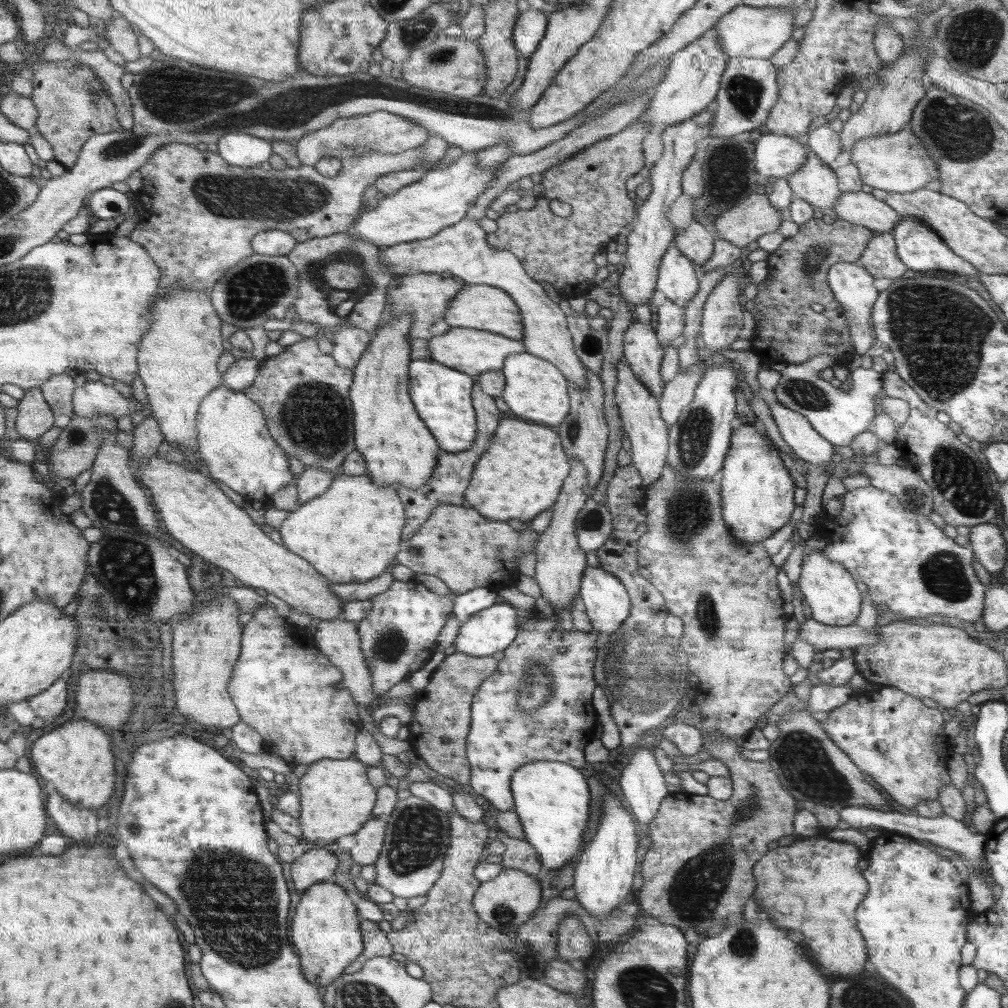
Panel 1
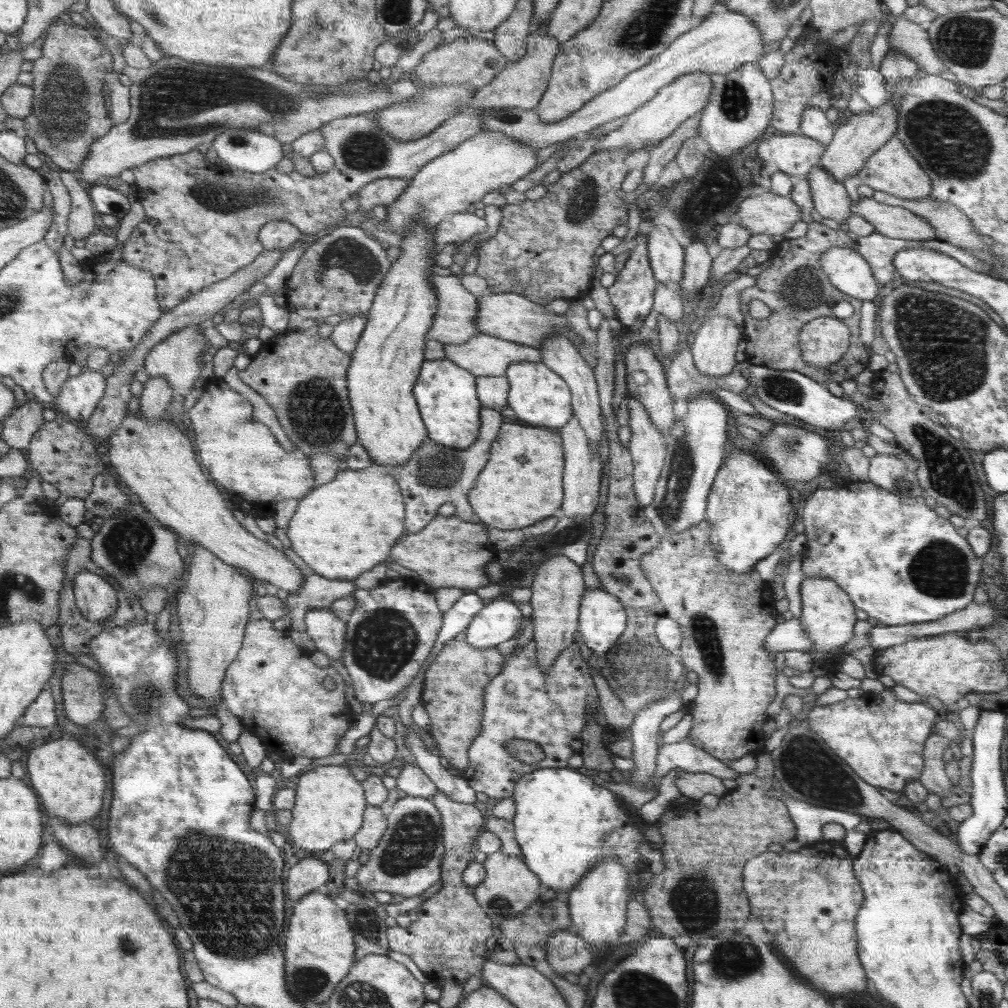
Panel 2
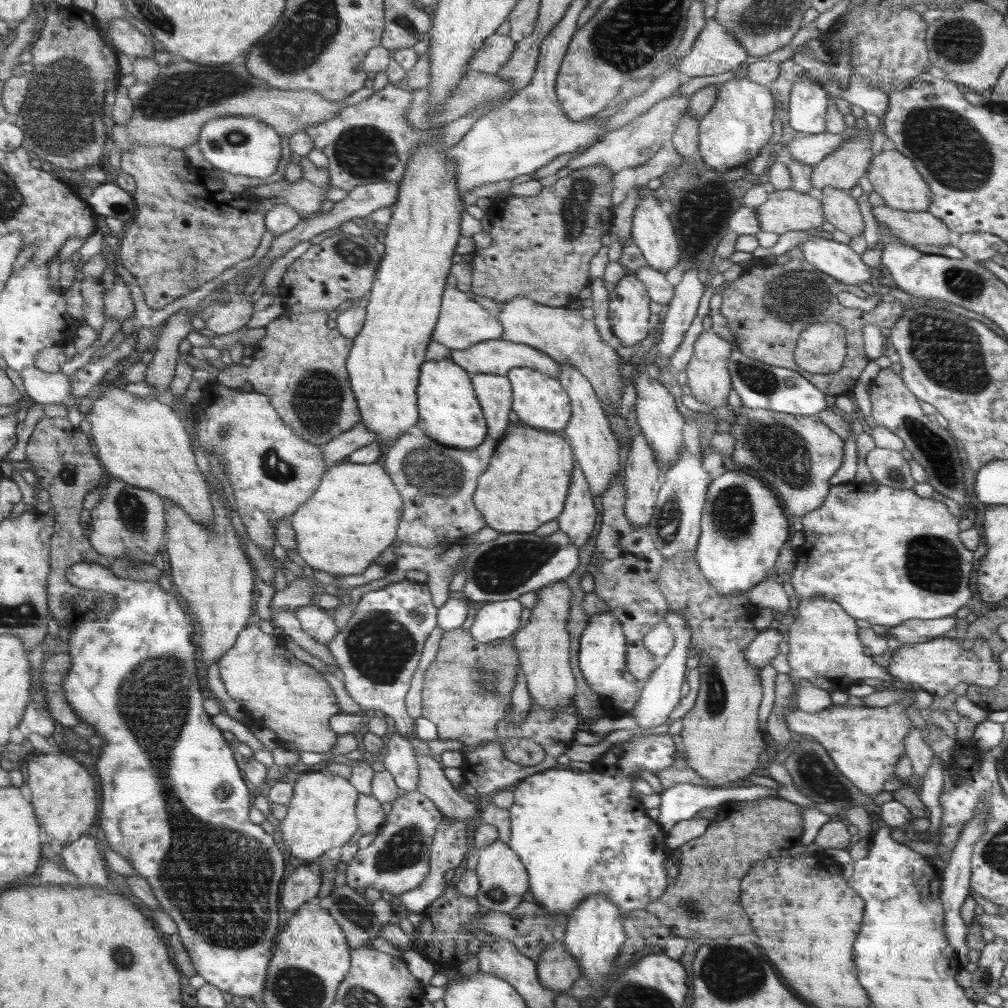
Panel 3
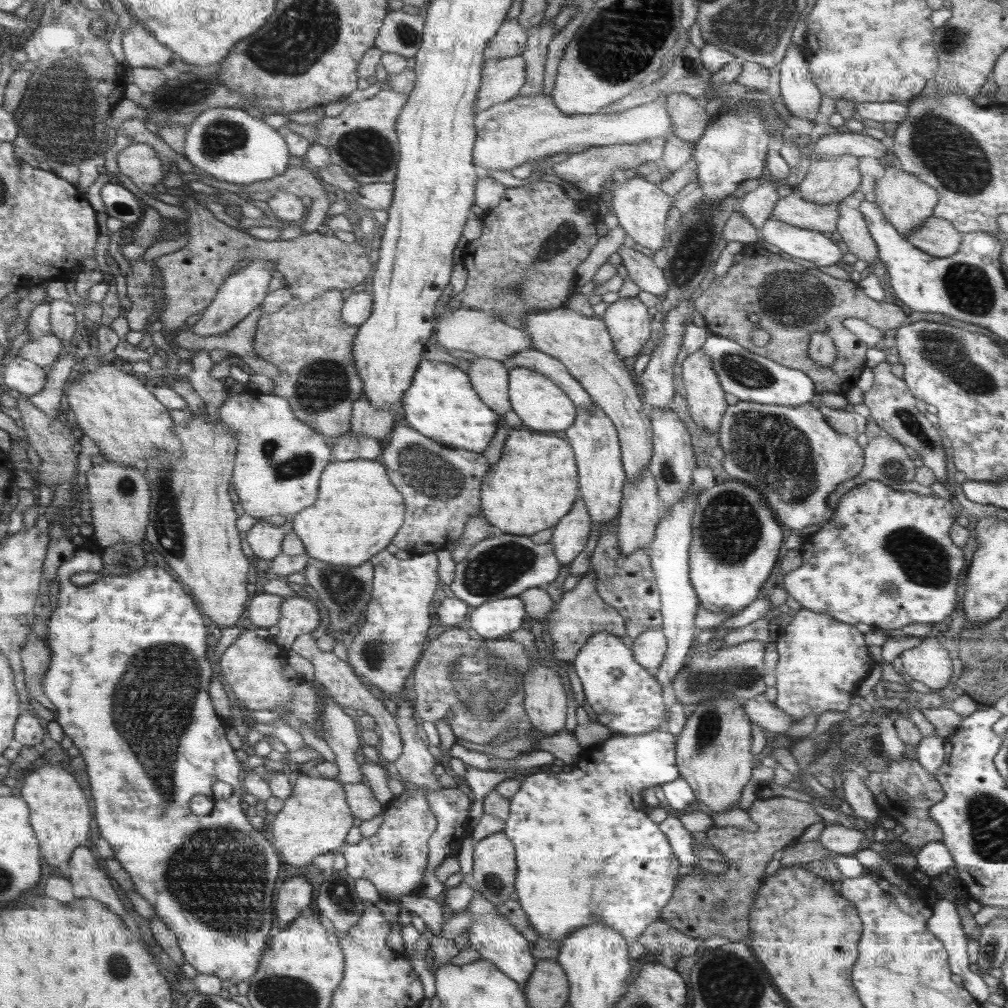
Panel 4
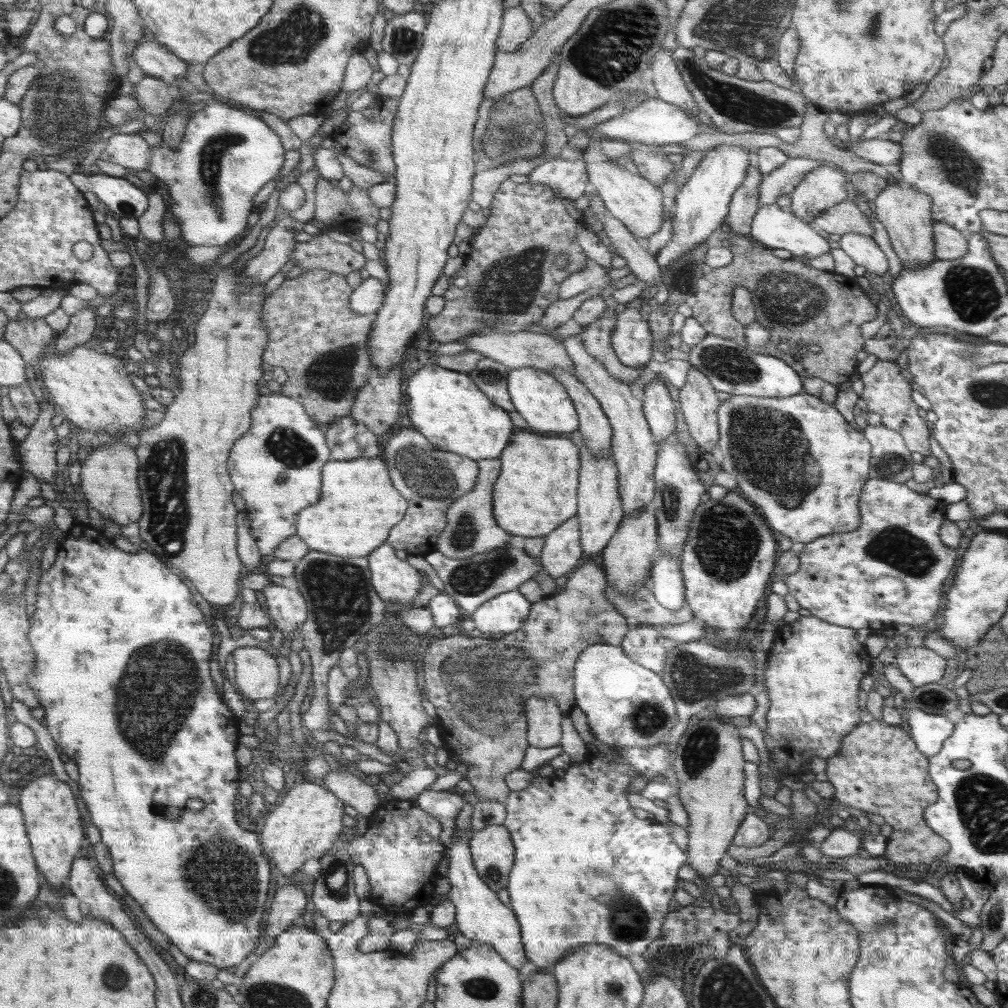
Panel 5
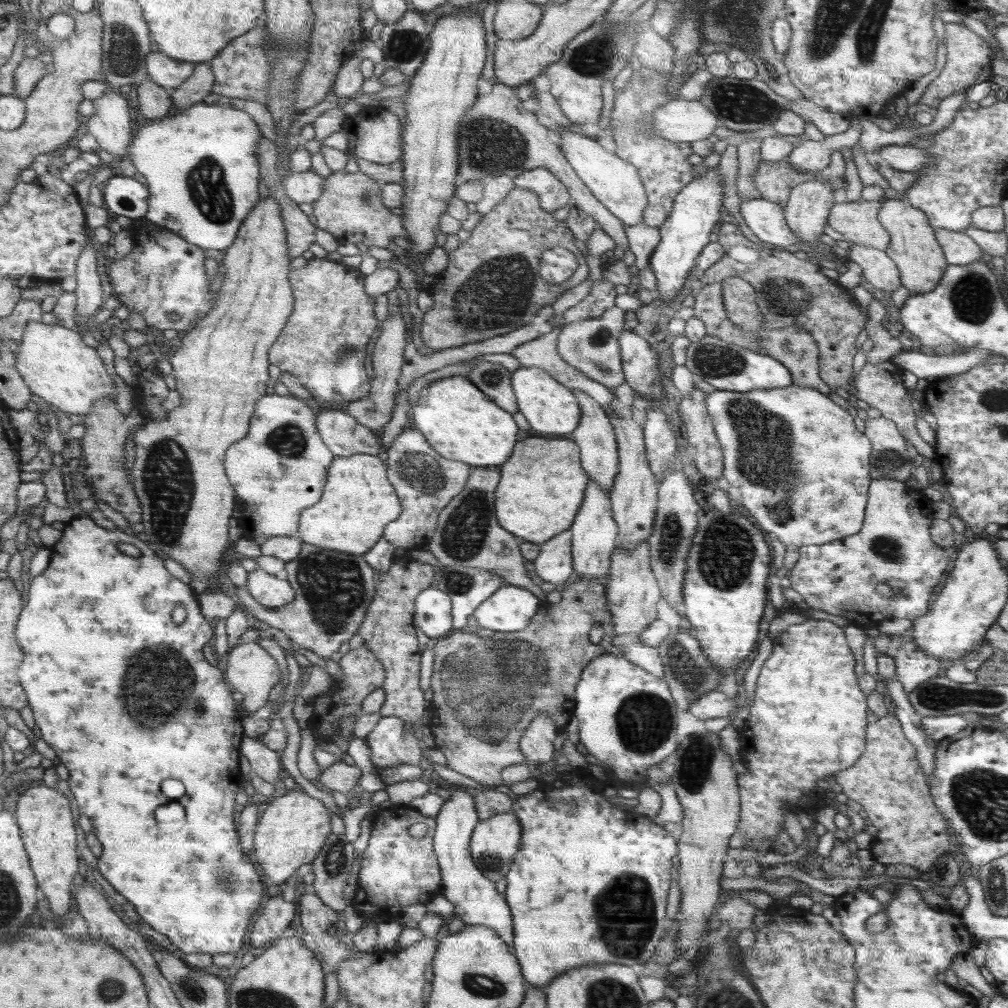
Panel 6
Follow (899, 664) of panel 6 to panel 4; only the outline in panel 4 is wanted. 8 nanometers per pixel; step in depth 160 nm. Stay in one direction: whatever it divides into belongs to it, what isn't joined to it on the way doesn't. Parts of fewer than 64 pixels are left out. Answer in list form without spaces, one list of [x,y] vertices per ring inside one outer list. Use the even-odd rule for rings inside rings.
[[[936,637],[924,638],[918,646],[905,650],[900,660],[902,673],[936,691],[944,689],[952,676],[952,659]]]

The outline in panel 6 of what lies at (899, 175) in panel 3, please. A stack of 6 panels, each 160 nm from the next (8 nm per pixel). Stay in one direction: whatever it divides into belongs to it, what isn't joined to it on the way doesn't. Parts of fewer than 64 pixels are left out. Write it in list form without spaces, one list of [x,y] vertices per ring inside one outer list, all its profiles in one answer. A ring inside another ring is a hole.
[[[886,198],[881,201],[878,221],[890,235],[890,246],[886,248],[885,254],[900,271],[901,284],[910,294],[932,292],[949,265],[946,263],[942,248],[936,241],[935,230],[928,223],[926,214],[915,206],[906,206],[900,199]]]

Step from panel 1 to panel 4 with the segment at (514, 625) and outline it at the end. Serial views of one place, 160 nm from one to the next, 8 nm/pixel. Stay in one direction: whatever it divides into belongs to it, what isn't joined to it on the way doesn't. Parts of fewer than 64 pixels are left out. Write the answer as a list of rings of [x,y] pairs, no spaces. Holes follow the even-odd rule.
[[[519,596],[485,602],[470,614],[471,632],[475,636],[500,639],[500,636],[518,630],[527,615]]]

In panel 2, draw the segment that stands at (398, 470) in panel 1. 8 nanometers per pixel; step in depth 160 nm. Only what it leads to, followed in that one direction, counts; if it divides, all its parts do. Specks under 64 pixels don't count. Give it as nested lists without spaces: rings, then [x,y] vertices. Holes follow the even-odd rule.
[[[416,221],[406,233],[400,247],[400,256],[378,288],[373,308],[367,317],[368,324],[361,334],[352,357],[352,366],[348,372],[348,391],[353,403],[354,418],[357,421],[358,442],[369,451],[374,464],[384,467],[402,466],[423,445],[426,428],[413,393],[413,386],[418,380],[422,364],[424,364],[424,336],[433,326],[433,318],[437,314],[438,292],[430,284],[430,266],[434,265],[433,254],[436,252],[434,232],[436,227],[428,227],[424,221]]]

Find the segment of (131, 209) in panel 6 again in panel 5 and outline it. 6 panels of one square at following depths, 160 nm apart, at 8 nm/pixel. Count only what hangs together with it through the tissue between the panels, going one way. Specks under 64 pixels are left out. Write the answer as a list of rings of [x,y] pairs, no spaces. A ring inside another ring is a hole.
[[[78,171],[71,177],[74,183],[82,189],[89,190],[98,196],[100,202],[104,202],[107,210],[112,213],[116,220],[122,218],[136,218],[146,211],[148,198],[144,192],[140,192],[136,186],[132,186],[129,181],[122,180],[122,177],[110,175],[89,175],[84,176]]]

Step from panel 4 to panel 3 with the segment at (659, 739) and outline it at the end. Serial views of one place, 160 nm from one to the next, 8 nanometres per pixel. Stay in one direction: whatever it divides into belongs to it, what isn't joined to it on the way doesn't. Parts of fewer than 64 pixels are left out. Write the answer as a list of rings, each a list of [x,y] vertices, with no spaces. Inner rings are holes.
[[[660,734],[659,736],[634,736],[630,739],[629,743],[624,743],[622,748],[612,747],[612,750],[620,750],[624,752],[624,766],[622,770],[618,770],[618,780],[608,775],[601,766],[593,772],[572,772],[571,768],[555,768],[542,771],[539,773],[531,774],[529,777],[519,781],[513,789],[513,805],[509,808],[509,814],[512,816],[512,834],[510,834],[509,846],[513,848],[519,854],[521,861],[524,863],[526,870],[529,873],[529,891],[534,895],[534,900],[545,911],[551,913],[564,913],[568,916],[585,898],[602,893],[605,894],[611,901],[614,901],[616,907],[619,908],[621,916],[625,914],[633,913],[634,911],[646,911],[646,905],[652,902],[655,898],[658,898],[667,887],[670,880],[666,873],[664,860],[666,858],[672,858],[674,850],[668,848],[665,843],[666,833],[657,824],[657,821],[652,819],[646,814],[646,808],[642,803],[632,796],[632,782],[635,779],[640,778],[642,771],[653,772],[657,776],[657,772],[664,770],[666,767],[674,766],[674,756],[678,754],[676,750],[676,744],[672,739],[673,736],[667,734]]]

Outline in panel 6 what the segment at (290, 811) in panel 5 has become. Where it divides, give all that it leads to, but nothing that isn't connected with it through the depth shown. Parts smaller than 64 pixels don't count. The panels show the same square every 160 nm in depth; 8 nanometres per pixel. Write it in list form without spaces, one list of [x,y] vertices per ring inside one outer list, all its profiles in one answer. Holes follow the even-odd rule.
[[[292,787],[274,799],[259,818],[253,836],[253,853],[259,869],[270,884],[281,884],[291,878],[302,864],[311,863],[330,834],[330,812],[319,799]]]

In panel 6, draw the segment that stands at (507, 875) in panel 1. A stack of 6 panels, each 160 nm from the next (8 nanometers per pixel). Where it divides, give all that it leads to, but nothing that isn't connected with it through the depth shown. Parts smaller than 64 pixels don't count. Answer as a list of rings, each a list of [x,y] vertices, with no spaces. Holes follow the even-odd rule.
[[[511,811],[496,814],[488,818],[488,820],[480,820],[473,831],[473,837],[469,844],[473,862],[484,872],[488,879],[494,882],[502,880],[503,876],[507,876],[509,869],[512,868],[513,857],[516,856],[517,850],[520,849],[523,833],[524,828],[522,828],[520,818]]]

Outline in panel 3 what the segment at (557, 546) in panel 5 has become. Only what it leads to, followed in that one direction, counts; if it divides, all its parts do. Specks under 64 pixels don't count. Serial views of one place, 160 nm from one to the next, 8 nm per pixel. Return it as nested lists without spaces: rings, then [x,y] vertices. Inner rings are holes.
[[[574,465],[565,509],[555,518],[559,529],[565,532],[579,548],[594,532],[596,518],[598,518],[598,512],[592,500],[590,482],[587,481],[581,466]]]

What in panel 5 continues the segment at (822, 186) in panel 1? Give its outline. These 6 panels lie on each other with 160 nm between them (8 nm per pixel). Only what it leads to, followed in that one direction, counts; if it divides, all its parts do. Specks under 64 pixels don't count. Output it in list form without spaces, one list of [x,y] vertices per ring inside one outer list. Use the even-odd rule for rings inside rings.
[[[850,232],[841,236],[840,249],[842,249],[857,266],[866,268],[877,276],[884,276],[888,270],[888,260],[878,244],[870,236],[862,236]]]

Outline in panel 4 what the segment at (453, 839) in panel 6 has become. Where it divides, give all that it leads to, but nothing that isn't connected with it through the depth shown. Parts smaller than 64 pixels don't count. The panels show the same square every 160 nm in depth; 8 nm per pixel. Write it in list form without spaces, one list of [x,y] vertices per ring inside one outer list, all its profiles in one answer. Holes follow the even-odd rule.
[[[474,890],[472,900],[466,911],[472,914],[475,920],[467,931],[471,946],[479,953],[481,958],[493,962],[504,975],[514,979],[522,990],[527,988],[527,982],[536,969],[532,948],[525,935],[520,934],[499,912],[497,907],[477,890]]]

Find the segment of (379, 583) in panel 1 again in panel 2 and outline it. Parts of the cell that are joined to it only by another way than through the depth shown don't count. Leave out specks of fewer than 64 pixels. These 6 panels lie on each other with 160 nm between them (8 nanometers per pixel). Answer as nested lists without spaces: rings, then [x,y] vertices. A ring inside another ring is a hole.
[[[316,573],[306,576],[303,588],[288,592],[291,628],[306,631],[303,618],[308,611],[330,608],[336,600],[353,595],[357,589],[352,581],[330,580]]]

